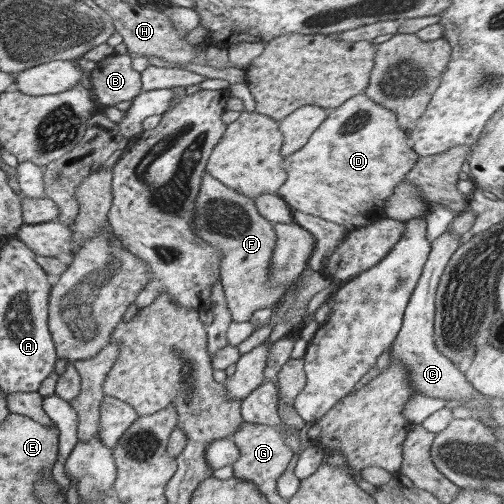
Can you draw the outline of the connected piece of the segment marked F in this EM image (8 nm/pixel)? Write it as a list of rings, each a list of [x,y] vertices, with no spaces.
[[[205,173],[195,200],[193,231],[221,254],[219,274],[228,310],[234,322],[246,322],[253,312],[270,308],[282,296],[288,295],[290,282],[273,286],[269,282],[269,264],[273,258],[277,234],[273,224],[260,216],[255,200],[228,188]]]

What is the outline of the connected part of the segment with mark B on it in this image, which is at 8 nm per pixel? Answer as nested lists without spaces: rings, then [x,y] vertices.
[[[108,55],[91,71],[92,95],[106,106],[132,101],[142,91],[141,73],[132,68],[132,55]]]

